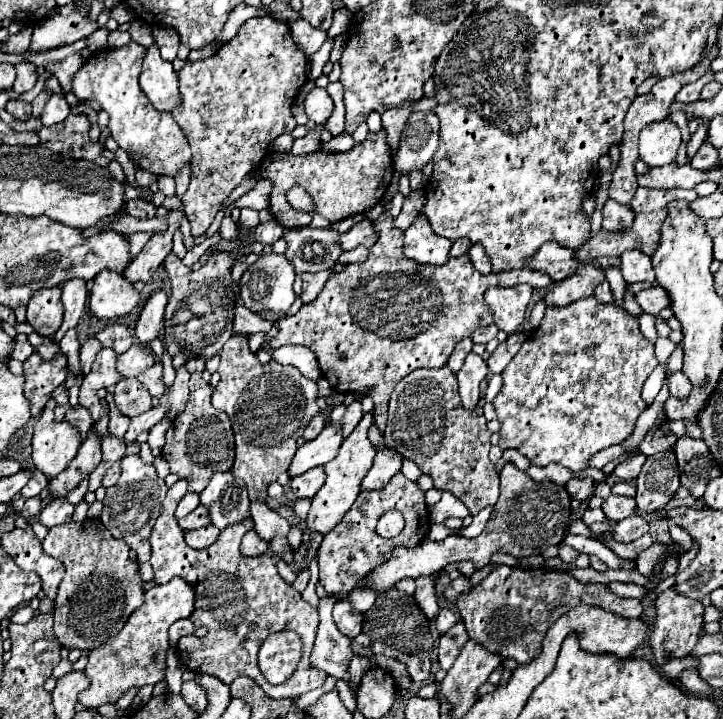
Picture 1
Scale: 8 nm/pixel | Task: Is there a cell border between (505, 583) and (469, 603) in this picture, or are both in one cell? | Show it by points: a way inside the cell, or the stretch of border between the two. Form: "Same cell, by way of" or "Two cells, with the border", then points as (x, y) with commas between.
Same cell, by way of (490, 596)

